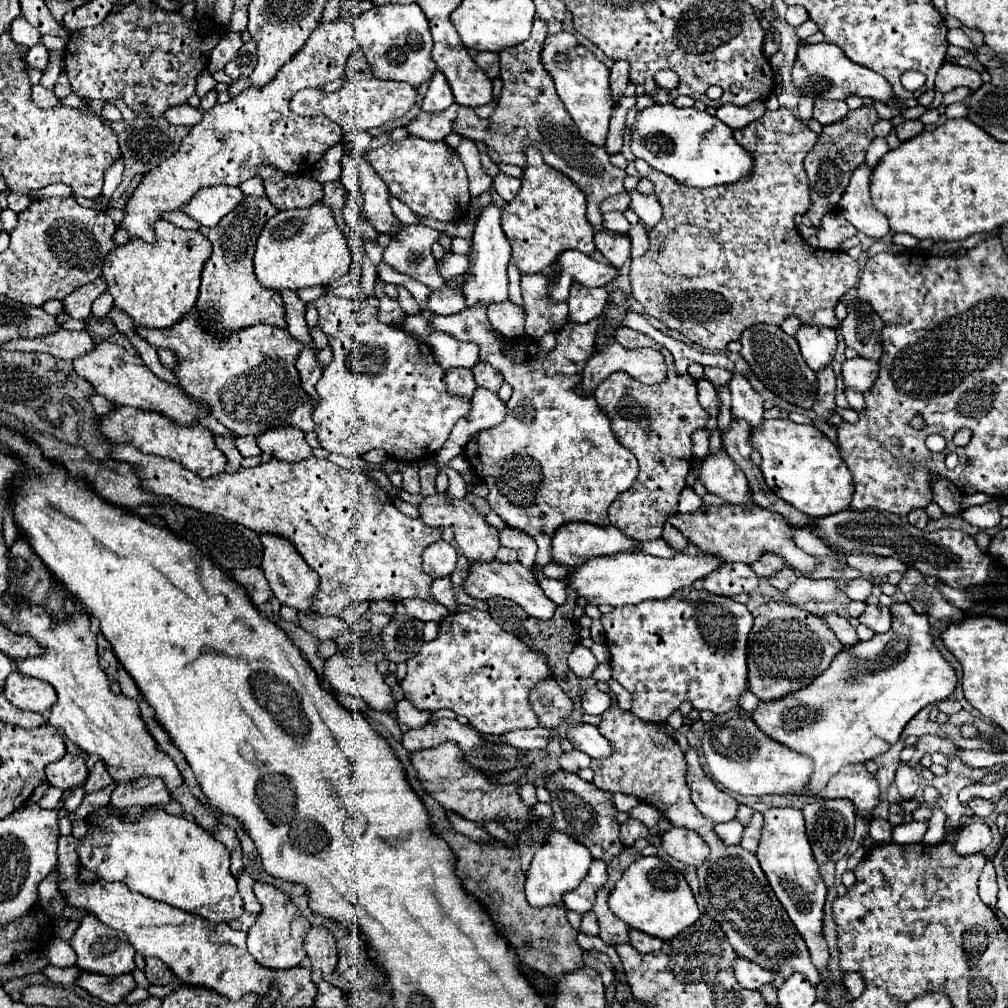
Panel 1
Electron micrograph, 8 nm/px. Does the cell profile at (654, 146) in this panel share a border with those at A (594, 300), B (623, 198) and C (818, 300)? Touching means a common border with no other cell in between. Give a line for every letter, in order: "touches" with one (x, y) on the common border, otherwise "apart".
A: apart
B: apart
C: touches (707, 186)

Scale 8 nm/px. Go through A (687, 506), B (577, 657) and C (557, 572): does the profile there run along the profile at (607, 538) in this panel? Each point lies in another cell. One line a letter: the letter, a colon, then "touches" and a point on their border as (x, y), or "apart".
A: apart
B: apart
C: touches (561, 564)

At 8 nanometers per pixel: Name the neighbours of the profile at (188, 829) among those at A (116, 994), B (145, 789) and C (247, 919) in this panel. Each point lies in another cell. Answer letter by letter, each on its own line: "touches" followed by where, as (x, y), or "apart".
A: apart
B: touches (116, 807)
C: touches (236, 918)

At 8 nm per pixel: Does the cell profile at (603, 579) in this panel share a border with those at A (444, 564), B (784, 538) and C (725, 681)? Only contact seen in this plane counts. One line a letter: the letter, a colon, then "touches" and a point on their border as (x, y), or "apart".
A: apart
B: touches (714, 554)
C: touches (654, 599)

